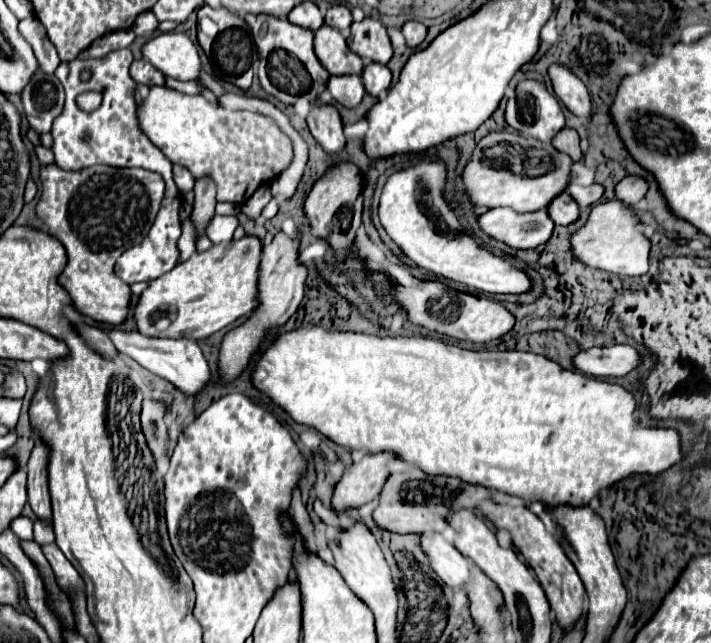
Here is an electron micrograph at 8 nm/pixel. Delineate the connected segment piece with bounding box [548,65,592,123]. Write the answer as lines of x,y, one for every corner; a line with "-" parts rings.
552,65
548,69
548,75
552,79
558,99
568,107
568,111
590,123
592,103
590,103
590,95
588,95
586,85
576,75
572,75
570,69
564,69
562,65

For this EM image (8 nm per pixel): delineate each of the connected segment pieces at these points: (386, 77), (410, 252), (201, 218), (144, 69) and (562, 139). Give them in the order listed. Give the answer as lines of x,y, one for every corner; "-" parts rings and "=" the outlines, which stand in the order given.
370,63
364,67
362,83
364,83
366,93
370,93
372,97
378,97
382,91
386,91
390,87
390,81
392,81
392,73
386,65
=
420,161
416,165
394,171
388,177
380,197
380,223
386,233
394,239
406,257
434,275
442,275
466,287
494,295
518,295
530,291
532,279
524,271
494,255
490,249
484,249
480,243
476,243
474,237
464,233
458,215
444,199
446,175
448,169
444,161
=
210,177
196,179
194,193
196,193
196,199
194,199
194,209
192,209
190,221
192,221
194,229
196,229
196,239
200,239
202,235
206,235
206,227
214,217
216,185
210,181
=
134,61
132,67
130,67
130,75
136,83
140,85
164,85
164,75
154,67
150,65
148,61
=
564,127
564,129
554,137
552,143
554,143
554,147
560,149
562,153
568,153
576,163
580,161
582,151
580,151
580,137
578,137
578,131
576,131
576,129

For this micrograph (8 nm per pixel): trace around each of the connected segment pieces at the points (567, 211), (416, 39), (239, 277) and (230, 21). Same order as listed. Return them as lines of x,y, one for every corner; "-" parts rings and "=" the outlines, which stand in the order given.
562,193
548,207
548,213
552,215
552,221
556,225
570,225
570,223
574,223
580,217
580,207
568,193
=
408,21
402,27
402,35
406,37
406,43
410,47
418,47
426,39
426,33
428,33
428,27
424,23
418,23
418,21
=
244,235
242,239
214,245
204,253
194,253
164,277
150,281
136,303
134,321
138,323
138,331
146,337
204,339
252,313
258,305
260,253
262,241
254,235
=
202,5
198,11
198,41
208,55
208,59
214,65
216,77
224,83
232,83
240,89
248,89
252,85
252,55
254,55
254,43
248,41
248,25
242,17
226,11
226,9
212,9
208,5

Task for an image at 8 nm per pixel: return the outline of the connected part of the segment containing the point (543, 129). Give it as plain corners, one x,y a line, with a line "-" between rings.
524,79
516,87
516,103
506,107
506,121
512,129
546,143
564,127
564,113
540,81

